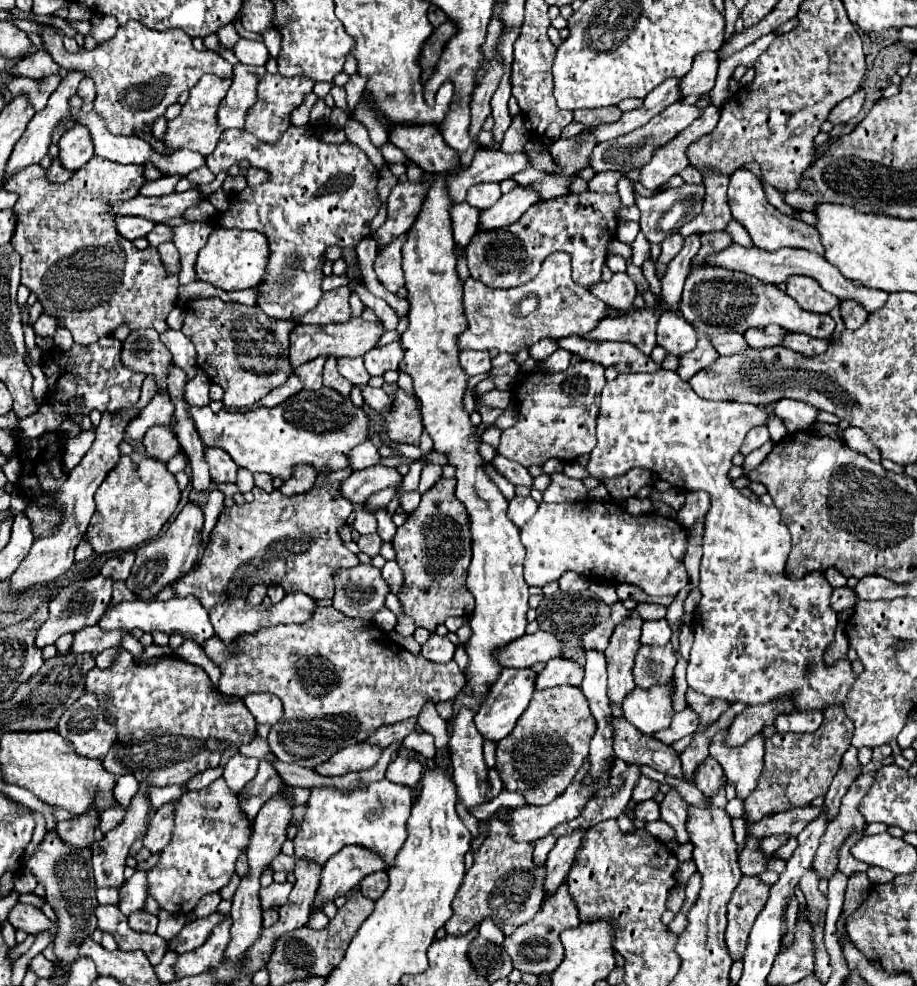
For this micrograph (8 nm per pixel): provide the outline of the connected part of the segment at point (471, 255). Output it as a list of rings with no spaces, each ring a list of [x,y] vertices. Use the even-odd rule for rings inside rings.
[[[590,190],[582,194],[570,192],[530,206],[522,218],[508,228],[498,232],[476,232],[466,250],[470,276],[490,288],[514,288],[530,282],[552,252],[566,252],[572,258],[572,280],[588,288],[600,282],[602,264],[608,258],[606,246],[616,238],[618,204],[618,194],[596,194]],[[608,224],[612,224],[612,230]]]

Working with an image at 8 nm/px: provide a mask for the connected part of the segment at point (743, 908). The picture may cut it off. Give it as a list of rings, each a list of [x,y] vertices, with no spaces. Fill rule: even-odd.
[[[742,876],[740,884],[732,892],[732,898],[728,902],[726,948],[734,962],[744,958],[750,928],[754,926],[756,916],[766,906],[770,888],[758,876]]]

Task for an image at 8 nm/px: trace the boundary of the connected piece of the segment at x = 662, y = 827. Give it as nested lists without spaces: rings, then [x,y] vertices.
[[[648,822],[648,824],[646,824],[646,830],[648,830],[654,838],[658,838],[658,840],[662,840],[662,842],[668,842],[668,840],[674,838],[674,830],[672,830],[668,824],[664,824],[664,822]]]

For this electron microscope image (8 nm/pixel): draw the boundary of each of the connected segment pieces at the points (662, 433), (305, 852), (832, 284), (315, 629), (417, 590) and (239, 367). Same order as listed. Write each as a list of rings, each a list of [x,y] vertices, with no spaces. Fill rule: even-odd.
[[[660,370],[654,374],[618,374],[618,378],[614,382],[608,382],[602,390],[602,402],[600,402],[600,414],[598,414],[598,426],[596,426],[596,438],[598,444],[590,454],[590,464],[588,464],[588,472],[592,478],[614,478],[614,476],[622,476],[626,474],[630,468],[640,466],[646,468],[650,472],[654,472],[658,478],[668,480],[674,488],[680,490],[706,490],[710,494],[710,510],[706,514],[706,528],[704,528],[704,554],[702,554],[702,564],[700,564],[700,592],[702,592],[702,600],[698,604],[698,608],[694,610],[694,620],[692,620],[692,628],[694,628],[694,646],[690,652],[690,660],[688,660],[688,686],[694,688],[700,694],[706,694],[710,698],[720,698],[726,702],[744,702],[744,704],[766,704],[772,700],[778,700],[782,696],[788,696],[794,700],[794,706],[798,710],[824,710],[824,706],[830,706],[834,702],[842,702],[850,690],[850,686],[854,684],[854,674],[852,674],[852,666],[850,662],[838,662],[834,666],[826,666],[824,664],[824,652],[826,648],[834,642],[834,632],[838,626],[836,620],[836,612],[830,608],[830,594],[832,588],[826,582],[822,572],[816,572],[812,576],[804,576],[800,580],[792,580],[792,578],[784,578],[784,562],[790,554],[792,543],[791,535],[786,528],[786,524],[782,524],[780,520],[780,512],[774,506],[764,506],[760,502],[750,502],[748,498],[744,498],[734,486],[732,480],[728,478],[728,470],[732,468],[732,456],[740,450],[744,436],[748,434],[748,430],[756,428],[756,426],[764,426],[768,422],[768,412],[760,406],[754,404],[740,404],[740,402],[708,402],[696,396],[696,392],[690,388],[688,382],[682,382],[680,376],[676,372],[670,370]]]
[[[386,778],[352,790],[340,790],[334,786],[310,788],[306,814],[298,824],[296,838],[292,840],[294,856],[304,858],[310,864],[324,866],[326,860],[344,846],[358,844],[378,854],[386,862],[386,868],[392,868],[396,854],[408,838],[406,822],[412,806],[410,792],[410,788],[402,788],[402,784],[394,784]]]
[[[732,244],[728,248],[724,248],[722,252],[716,252],[716,254],[710,254],[706,256],[704,260],[706,266],[716,266],[716,268],[728,268],[728,270],[736,270],[736,272],[744,272],[744,274],[750,274],[766,284],[782,284],[786,282],[790,276],[810,276],[814,278],[826,292],[838,296],[840,300],[856,300],[860,302],[868,312],[876,312],[878,308],[882,308],[888,300],[888,292],[882,292],[882,290],[872,290],[872,288],[866,288],[866,286],[854,286],[854,282],[846,280],[824,256],[820,254],[814,254],[814,252],[806,252],[806,250],[798,250],[798,248],[780,248],[780,250],[774,250],[774,252],[766,252],[762,248],[744,248],[740,244]]]
[[[332,606],[316,608],[312,618],[304,624],[284,624],[266,628],[266,632],[258,632],[258,636],[242,636],[242,656],[238,656],[238,660],[226,660],[226,648],[214,638],[206,644],[206,656],[222,670],[218,682],[222,694],[240,698],[250,692],[272,692],[282,700],[284,716],[272,726],[268,744],[278,760],[302,764],[304,768],[314,768],[340,748],[366,740],[366,736],[380,726],[418,716],[428,698],[434,702],[450,700],[466,686],[466,678],[454,660],[436,664],[424,656],[412,656],[408,650],[380,636],[380,630],[366,624],[362,618],[342,616],[342,612]]]
[[[440,478],[422,494],[420,506],[396,530],[392,546],[396,550],[396,564],[404,576],[404,586],[396,596],[402,612],[412,616],[418,628],[434,632],[448,616],[468,618],[474,612],[474,596],[464,584],[470,564],[470,528],[466,508],[454,496],[454,478]]]
[[[206,298],[186,306],[182,332],[196,348],[196,364],[210,376],[210,382],[222,386],[224,406],[230,410],[248,410],[270,390],[282,386],[294,372],[288,360],[288,334],[292,328],[294,324],[270,320],[260,308]]]

